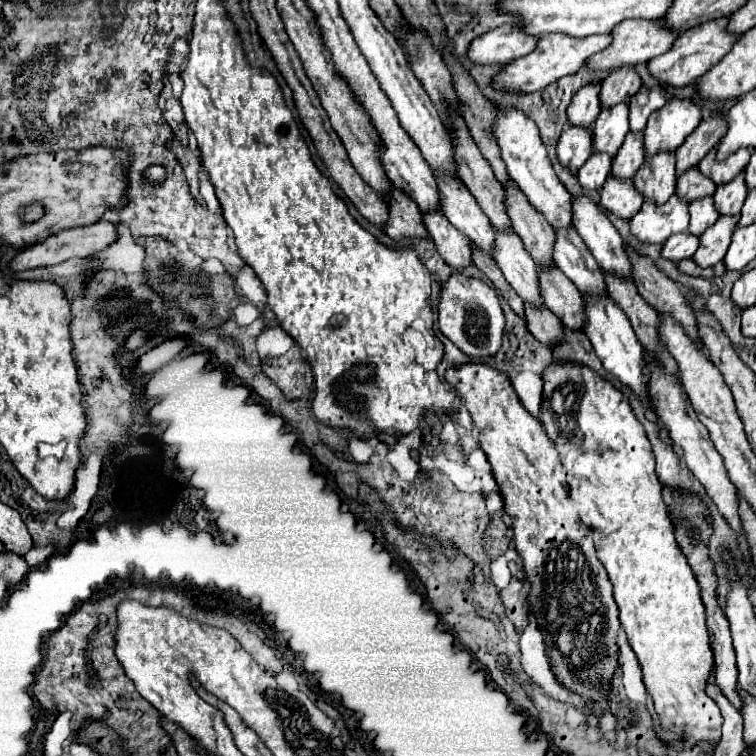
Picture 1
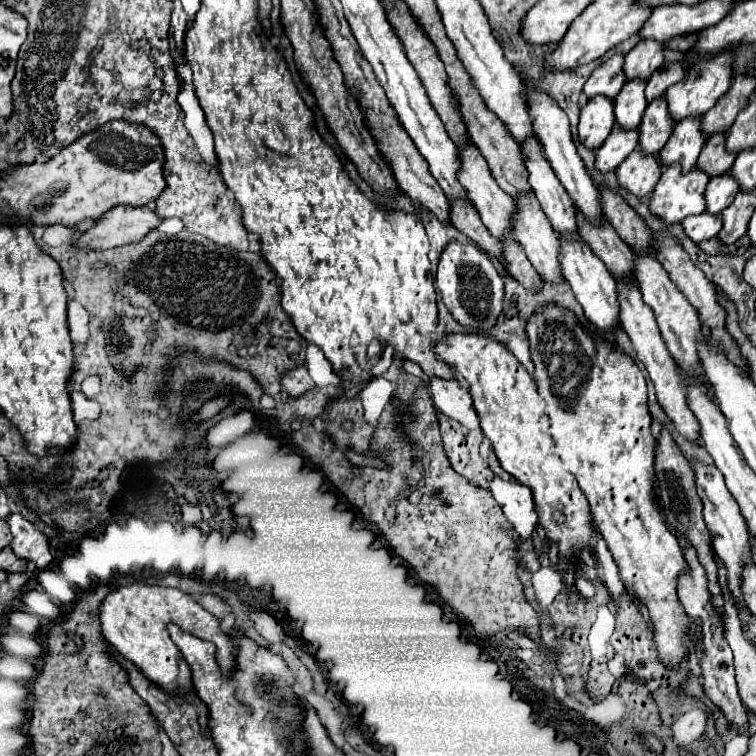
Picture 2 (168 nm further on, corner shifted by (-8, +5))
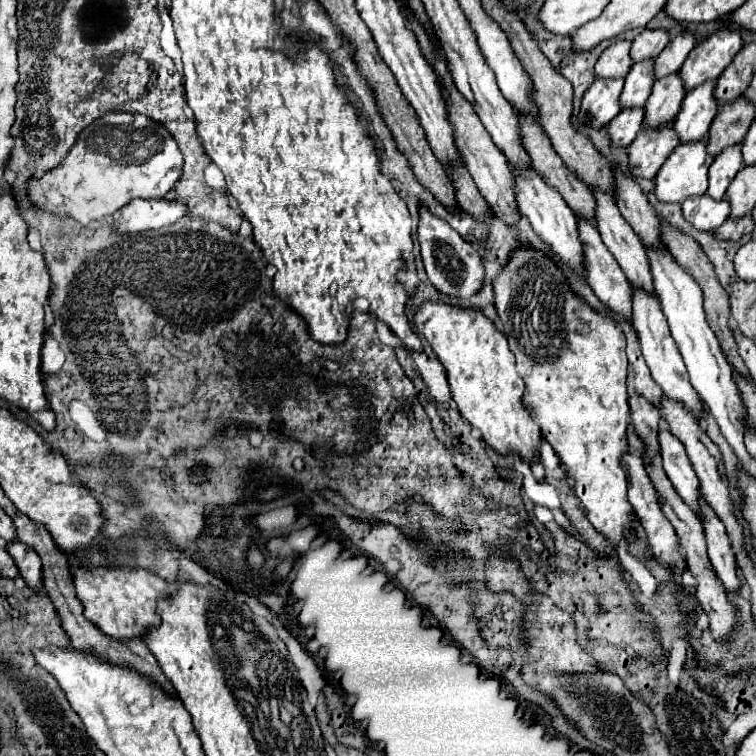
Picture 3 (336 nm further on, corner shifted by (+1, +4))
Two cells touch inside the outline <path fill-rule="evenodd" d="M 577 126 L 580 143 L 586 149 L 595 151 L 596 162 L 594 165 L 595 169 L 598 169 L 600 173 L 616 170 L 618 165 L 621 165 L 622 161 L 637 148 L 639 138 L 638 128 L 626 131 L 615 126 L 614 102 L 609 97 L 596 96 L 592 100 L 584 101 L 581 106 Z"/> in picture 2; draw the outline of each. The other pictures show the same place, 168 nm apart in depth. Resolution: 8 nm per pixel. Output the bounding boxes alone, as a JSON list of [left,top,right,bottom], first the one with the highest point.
[[578,96,615,150],[595,126,638,173]]

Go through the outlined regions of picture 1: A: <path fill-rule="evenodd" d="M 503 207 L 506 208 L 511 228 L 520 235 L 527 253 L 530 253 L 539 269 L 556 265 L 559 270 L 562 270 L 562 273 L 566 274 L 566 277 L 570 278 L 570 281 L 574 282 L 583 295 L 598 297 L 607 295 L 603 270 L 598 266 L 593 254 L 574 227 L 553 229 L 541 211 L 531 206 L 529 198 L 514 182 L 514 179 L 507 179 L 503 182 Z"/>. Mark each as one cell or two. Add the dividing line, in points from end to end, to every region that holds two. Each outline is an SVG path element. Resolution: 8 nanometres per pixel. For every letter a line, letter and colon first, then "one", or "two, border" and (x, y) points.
A: two, border (556, 230), (552, 247), (553, 264)

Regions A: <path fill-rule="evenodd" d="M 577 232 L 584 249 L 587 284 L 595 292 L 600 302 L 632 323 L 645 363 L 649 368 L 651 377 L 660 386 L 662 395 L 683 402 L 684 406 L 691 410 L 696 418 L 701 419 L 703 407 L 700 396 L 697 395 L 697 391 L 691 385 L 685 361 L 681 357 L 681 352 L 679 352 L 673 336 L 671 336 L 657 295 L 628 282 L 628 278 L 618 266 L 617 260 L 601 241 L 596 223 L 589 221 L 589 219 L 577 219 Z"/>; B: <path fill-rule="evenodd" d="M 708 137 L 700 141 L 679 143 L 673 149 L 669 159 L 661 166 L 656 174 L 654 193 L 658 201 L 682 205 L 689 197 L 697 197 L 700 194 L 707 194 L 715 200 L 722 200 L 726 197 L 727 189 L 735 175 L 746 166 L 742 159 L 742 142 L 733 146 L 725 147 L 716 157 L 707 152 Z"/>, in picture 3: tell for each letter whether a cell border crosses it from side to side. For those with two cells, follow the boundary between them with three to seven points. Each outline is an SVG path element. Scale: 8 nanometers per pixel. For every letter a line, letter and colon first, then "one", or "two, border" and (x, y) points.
A: two, border (631, 284), (631, 302), (630, 320)
B: two, border (715, 157), (707, 170), (706, 193)

